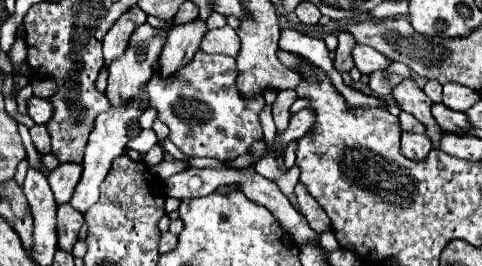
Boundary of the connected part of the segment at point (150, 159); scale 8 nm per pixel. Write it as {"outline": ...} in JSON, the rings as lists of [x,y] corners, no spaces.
{"outline":[[[154,145],[154,147],[144,155],[144,163],[146,163],[148,167],[156,167],[162,159],[164,159],[164,151],[162,151],[160,145]]]}

